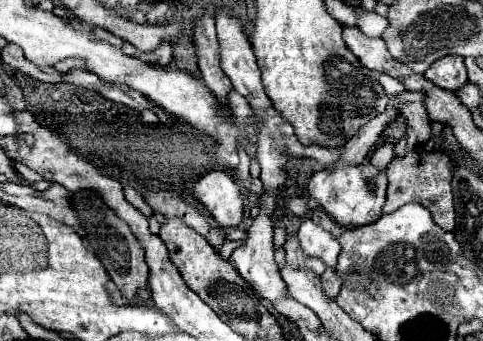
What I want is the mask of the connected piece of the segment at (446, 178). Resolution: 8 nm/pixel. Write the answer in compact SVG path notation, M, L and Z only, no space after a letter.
M422 145L406 149L406 155L394 157L388 163L388 193L382 213L392 213L408 203L420 203L432 213L436 225L440 225L444 231L452 231L456 225L456 213L452 205L452 175L454 167L448 155L440 151L426 151Z

